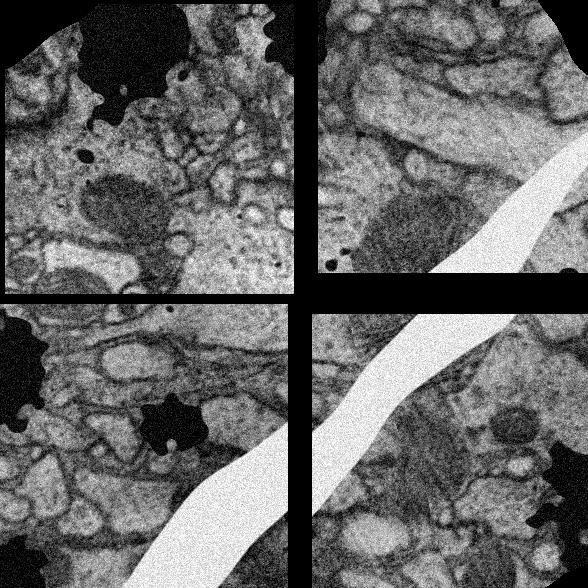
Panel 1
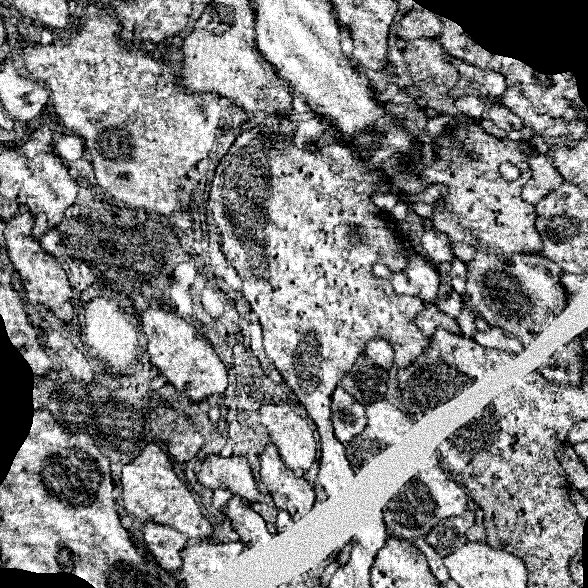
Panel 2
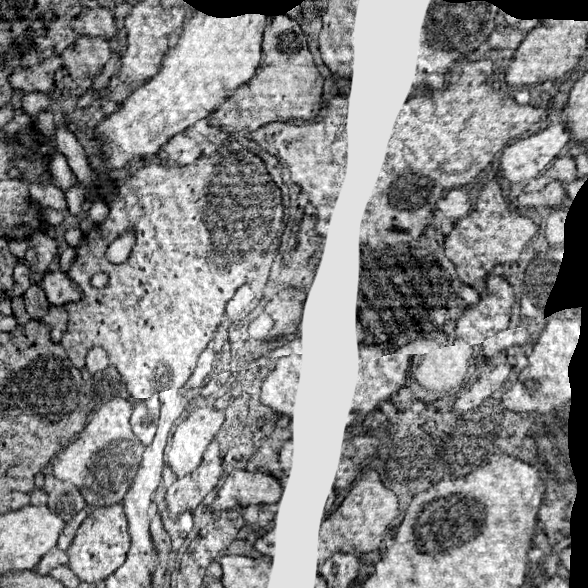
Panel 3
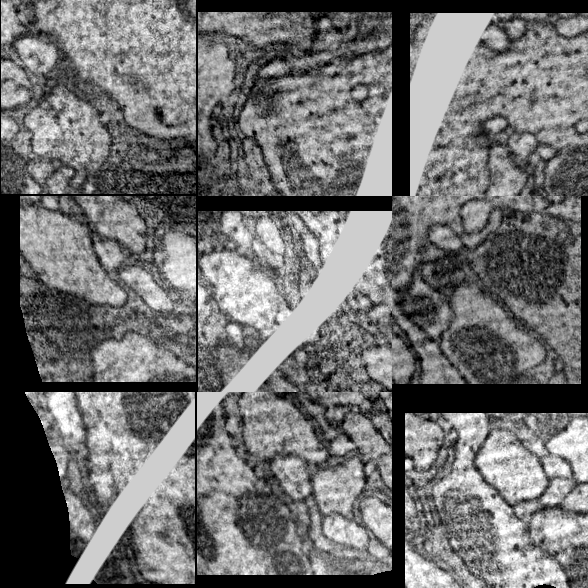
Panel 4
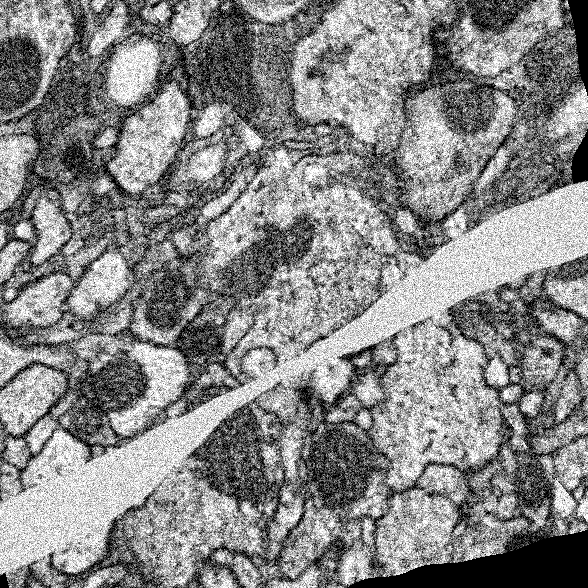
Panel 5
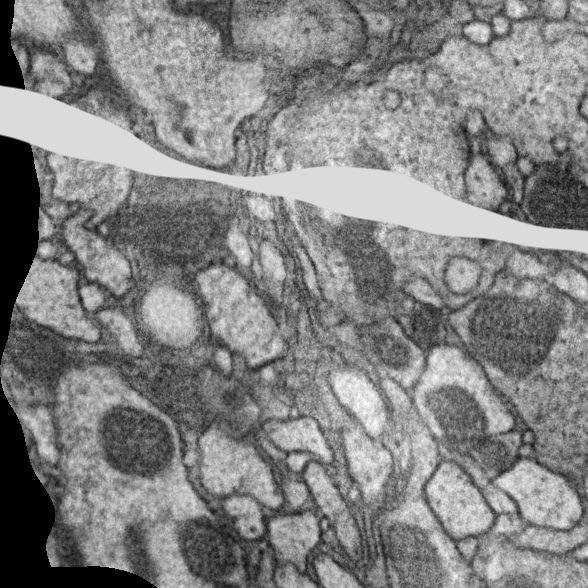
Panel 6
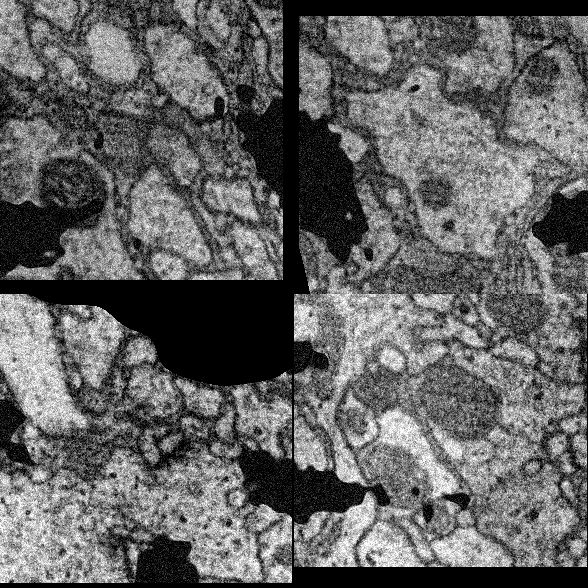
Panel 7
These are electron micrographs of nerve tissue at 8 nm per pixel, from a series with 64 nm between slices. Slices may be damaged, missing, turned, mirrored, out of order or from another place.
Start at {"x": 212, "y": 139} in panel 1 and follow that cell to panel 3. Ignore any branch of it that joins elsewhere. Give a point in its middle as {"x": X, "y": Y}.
{"x": 21, "y": 277}

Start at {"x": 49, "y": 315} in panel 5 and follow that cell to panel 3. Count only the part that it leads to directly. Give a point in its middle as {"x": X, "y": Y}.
{"x": 185, "y": 493}

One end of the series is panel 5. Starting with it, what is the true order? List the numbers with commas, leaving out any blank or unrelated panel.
5, 6, 4, 7, 2, 3, 1

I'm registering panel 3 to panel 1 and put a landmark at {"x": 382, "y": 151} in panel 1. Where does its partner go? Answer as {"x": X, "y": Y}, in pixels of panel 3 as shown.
{"x": 152, "y": 172}

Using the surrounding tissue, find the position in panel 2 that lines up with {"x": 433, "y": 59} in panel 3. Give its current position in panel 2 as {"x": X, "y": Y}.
{"x": 134, "y": 8}

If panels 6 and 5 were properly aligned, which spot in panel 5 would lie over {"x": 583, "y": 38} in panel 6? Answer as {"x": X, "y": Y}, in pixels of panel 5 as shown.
{"x": 494, "y": 449}

